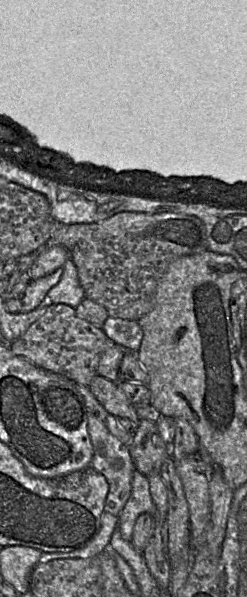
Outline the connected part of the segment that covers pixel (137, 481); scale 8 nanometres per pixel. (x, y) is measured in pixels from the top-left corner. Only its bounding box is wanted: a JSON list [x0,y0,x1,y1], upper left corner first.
[117,469,156,540]

